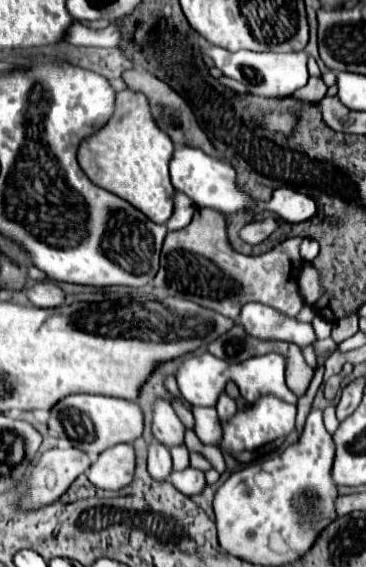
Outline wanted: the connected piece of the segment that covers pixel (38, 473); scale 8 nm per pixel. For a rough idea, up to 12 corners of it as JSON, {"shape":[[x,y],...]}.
{"shape":[[74,447],[46,451],[32,467],[22,507],[60,499],[86,473]]}

